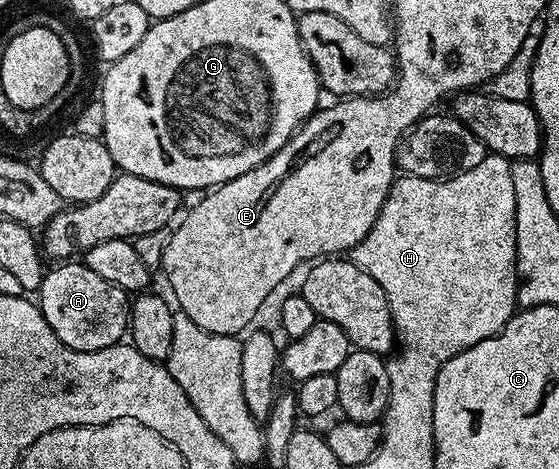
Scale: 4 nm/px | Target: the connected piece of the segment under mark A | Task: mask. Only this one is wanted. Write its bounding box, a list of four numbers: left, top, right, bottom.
[37,263,129,351]

